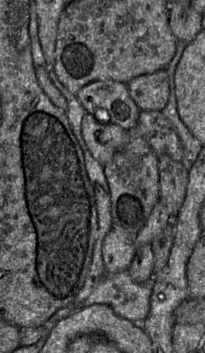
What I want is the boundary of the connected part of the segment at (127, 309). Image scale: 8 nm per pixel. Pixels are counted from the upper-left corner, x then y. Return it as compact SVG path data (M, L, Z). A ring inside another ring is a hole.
M128 270L106 274L84 300L83 307L94 304L108 305L113 311L142 327L150 312L152 279L144 283L135 282Z

